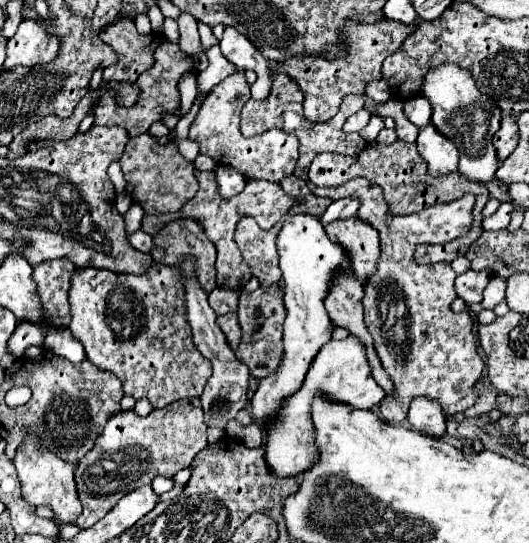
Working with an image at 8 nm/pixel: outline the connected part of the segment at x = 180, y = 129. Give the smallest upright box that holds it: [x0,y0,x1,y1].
[174,103,198,141]

